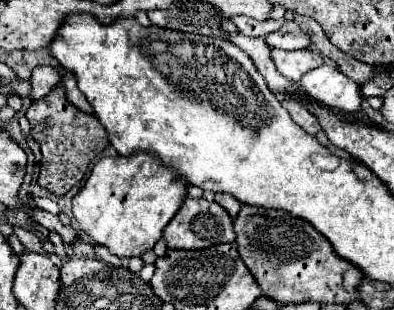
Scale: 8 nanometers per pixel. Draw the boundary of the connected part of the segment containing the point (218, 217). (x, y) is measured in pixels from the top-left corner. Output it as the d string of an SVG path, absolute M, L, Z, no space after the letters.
M185 198L179 212L165 226L163 238L173 250L201 250L223 242L235 242L233 220L217 202L207 202L205 198Z

